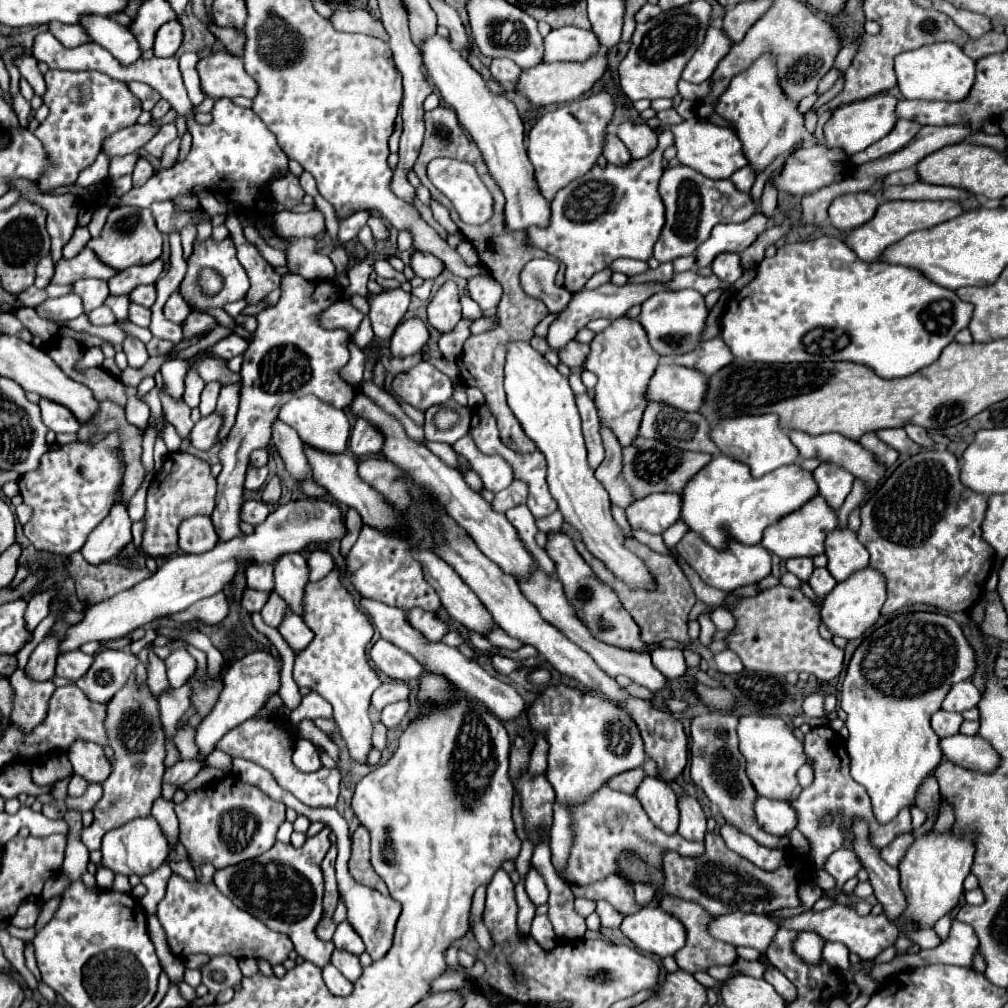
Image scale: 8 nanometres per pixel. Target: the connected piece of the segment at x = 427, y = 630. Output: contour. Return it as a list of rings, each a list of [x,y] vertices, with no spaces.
[[[412,609],[408,613],[408,621],[412,621],[410,625],[416,627],[428,641],[440,641],[442,635],[448,633],[448,627],[434,613],[426,613],[422,609]]]

